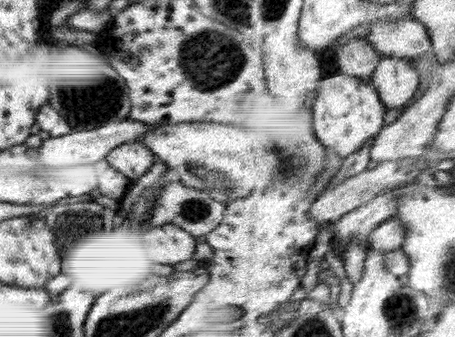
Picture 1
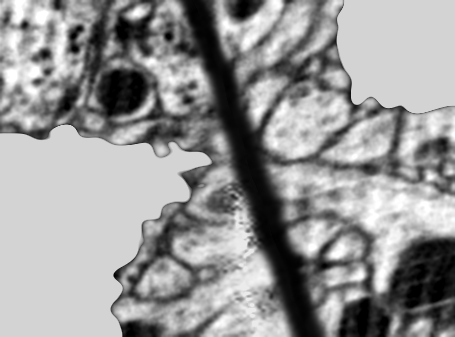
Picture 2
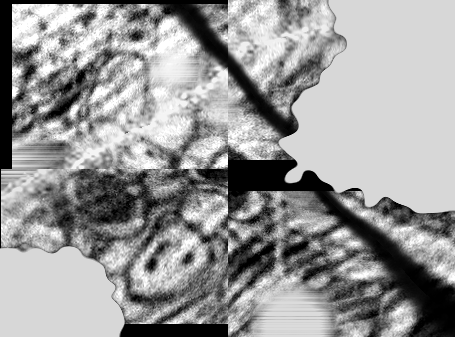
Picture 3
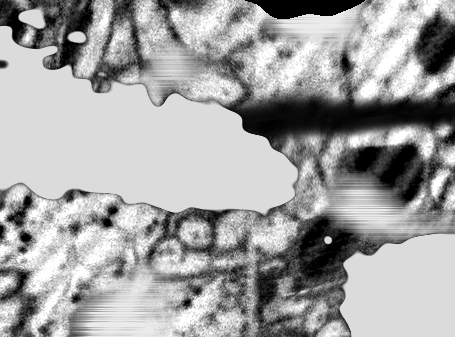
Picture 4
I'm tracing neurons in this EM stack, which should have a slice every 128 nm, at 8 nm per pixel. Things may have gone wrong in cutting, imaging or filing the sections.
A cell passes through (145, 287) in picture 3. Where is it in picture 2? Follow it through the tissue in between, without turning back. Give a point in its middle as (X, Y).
(166, 279)

